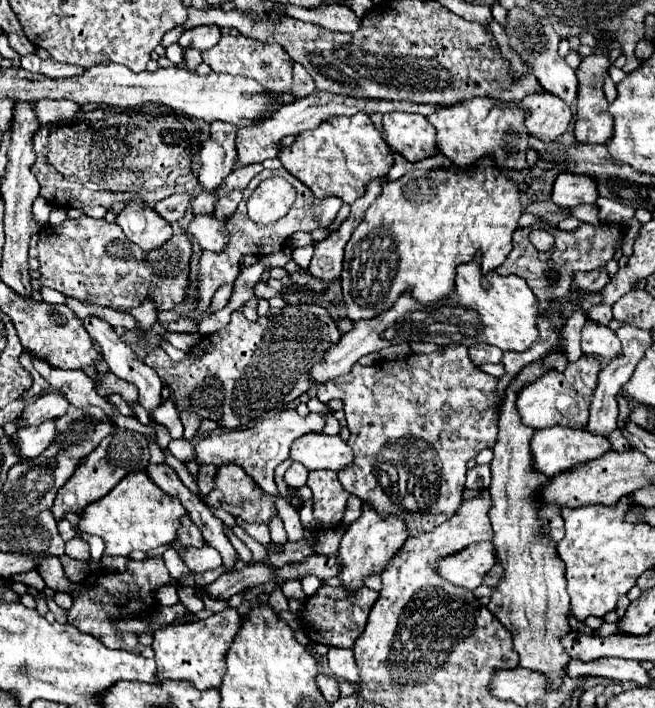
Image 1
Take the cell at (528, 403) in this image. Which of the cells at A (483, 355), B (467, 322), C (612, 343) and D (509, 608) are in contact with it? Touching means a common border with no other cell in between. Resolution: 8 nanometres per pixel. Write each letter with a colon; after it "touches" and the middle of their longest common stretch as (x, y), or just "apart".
A: apart
B: apart
C: touches (589, 354)
D: touches (529, 383)

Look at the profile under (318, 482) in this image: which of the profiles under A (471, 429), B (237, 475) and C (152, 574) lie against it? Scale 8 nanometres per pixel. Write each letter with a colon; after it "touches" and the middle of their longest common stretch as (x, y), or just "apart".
A: touches (343, 485)
B: apart
C: apart

